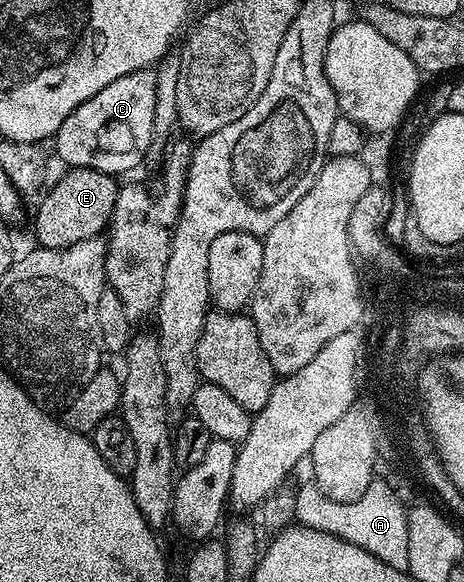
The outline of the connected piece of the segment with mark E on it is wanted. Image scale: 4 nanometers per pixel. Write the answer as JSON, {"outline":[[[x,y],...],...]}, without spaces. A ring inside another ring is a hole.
{"outline":[[[71,168],[56,186],[50,187],[35,214],[35,238],[44,250],[64,250],[81,240],[98,238],[111,225],[121,186],[116,175],[91,168]]]}

